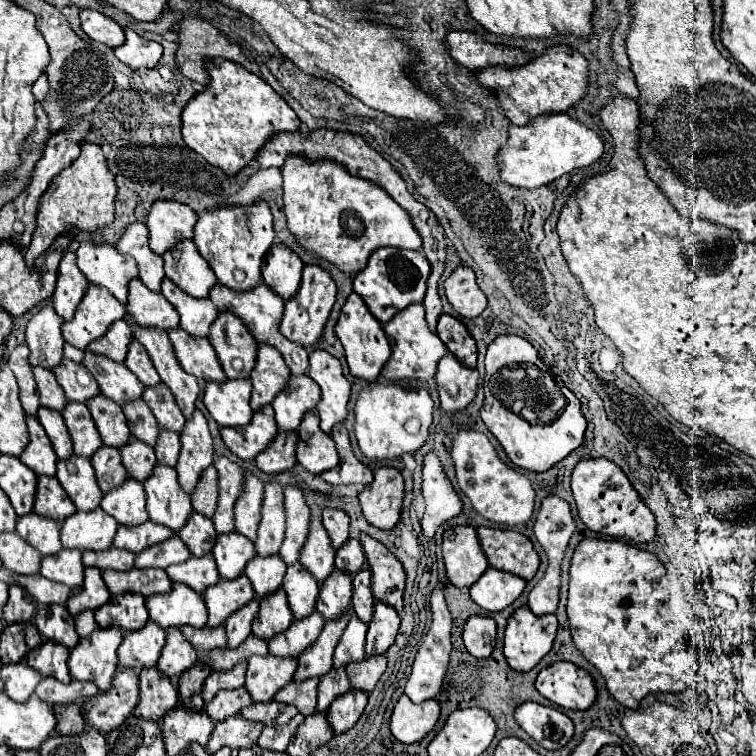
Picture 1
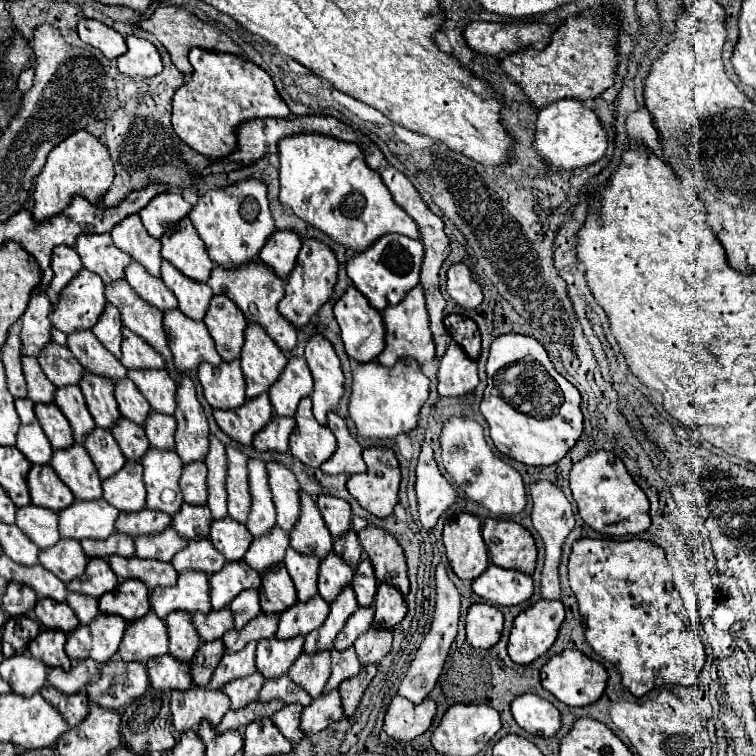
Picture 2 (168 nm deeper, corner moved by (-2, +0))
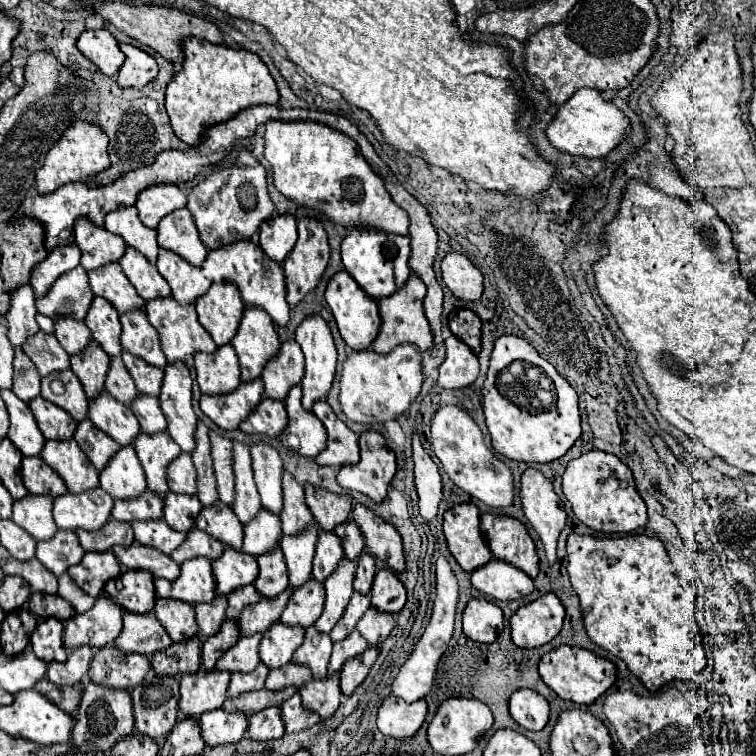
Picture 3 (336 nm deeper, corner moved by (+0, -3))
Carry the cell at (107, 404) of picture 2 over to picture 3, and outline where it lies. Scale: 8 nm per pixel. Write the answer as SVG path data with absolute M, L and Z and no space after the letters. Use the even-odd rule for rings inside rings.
M94 339L90 341L90 347L82 351L82 355L70 355L70 369L82 381L88 399L94 399L104 389L108 365L110 357L98 347L98 343L94 343Z

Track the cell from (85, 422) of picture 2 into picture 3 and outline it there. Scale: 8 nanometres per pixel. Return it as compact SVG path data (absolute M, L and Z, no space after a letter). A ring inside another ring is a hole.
M58 371L54 375L46 375L42 377L42 397L52 401L54 405L70 411L70 415L74 415L76 421L82 421L86 419L86 409L88 409L88 397L84 393L84 387L80 383L80 379L74 375L74 371ZM52 379L62 379L64 385L66 385L66 391L64 395L54 395L50 391L50 381Z

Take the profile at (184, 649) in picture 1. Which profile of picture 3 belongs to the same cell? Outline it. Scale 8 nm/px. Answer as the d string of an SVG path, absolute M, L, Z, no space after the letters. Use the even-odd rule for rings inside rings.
M156 599L154 613L158 621L166 627L174 643L186 641L188 637L198 633L194 607L190 607L190 603L174 603L174 599Z

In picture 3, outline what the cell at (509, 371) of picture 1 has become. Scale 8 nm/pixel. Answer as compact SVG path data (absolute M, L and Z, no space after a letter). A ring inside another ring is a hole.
M502 335L496 339L488 377L482 387L482 407L492 435L492 447L508 459L550 463L566 455L580 437L576 391L522 337Z

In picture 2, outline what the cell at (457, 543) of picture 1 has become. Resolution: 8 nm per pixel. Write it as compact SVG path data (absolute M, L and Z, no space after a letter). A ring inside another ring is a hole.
M458 514L444 524L444 546L450 568L460 580L476 580L488 568L488 550L474 514Z

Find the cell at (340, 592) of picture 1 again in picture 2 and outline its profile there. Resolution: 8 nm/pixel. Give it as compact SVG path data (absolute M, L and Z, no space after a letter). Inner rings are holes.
M334 552L328 554L328 558L324 558L320 562L320 574L318 574L318 594L332 604L336 600L336 596L352 584L352 572L354 568L348 566L340 556L336 556Z

